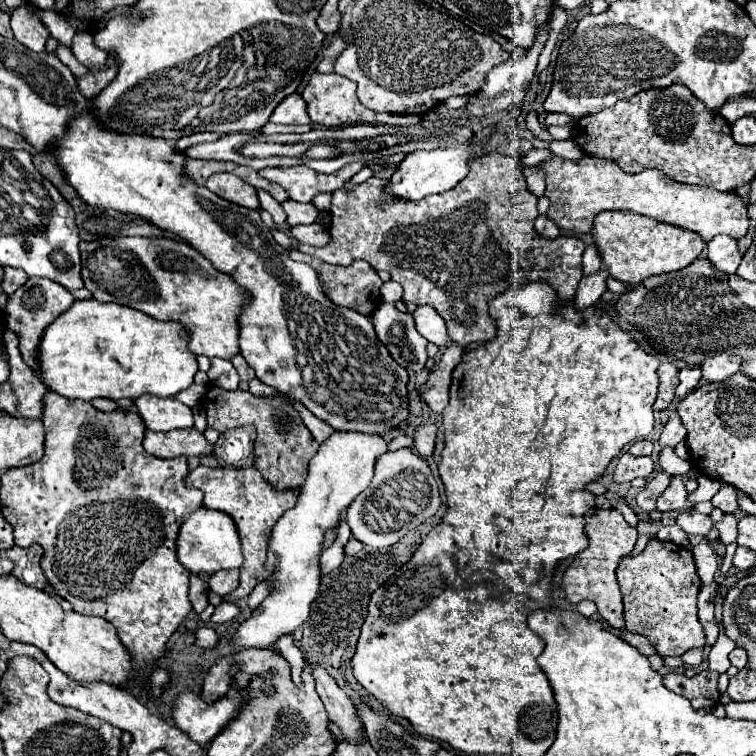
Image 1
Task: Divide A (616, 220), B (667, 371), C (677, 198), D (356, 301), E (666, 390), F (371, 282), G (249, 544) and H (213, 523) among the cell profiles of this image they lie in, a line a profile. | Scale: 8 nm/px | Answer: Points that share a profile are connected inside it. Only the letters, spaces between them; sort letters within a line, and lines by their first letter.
A
B E
C
D F
G
H

